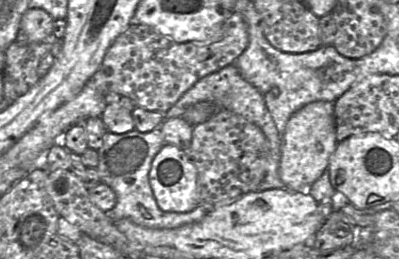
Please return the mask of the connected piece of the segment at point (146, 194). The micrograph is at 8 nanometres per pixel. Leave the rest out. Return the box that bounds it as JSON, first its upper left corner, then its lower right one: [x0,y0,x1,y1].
[97,124,208,229]

